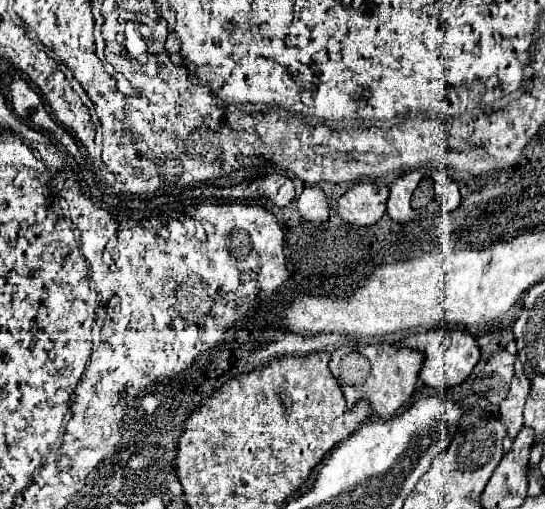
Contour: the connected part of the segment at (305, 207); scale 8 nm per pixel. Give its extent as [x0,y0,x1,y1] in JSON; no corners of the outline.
[296,185,330,223]

